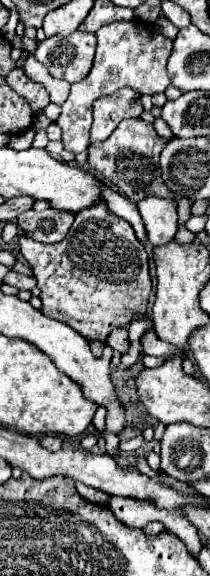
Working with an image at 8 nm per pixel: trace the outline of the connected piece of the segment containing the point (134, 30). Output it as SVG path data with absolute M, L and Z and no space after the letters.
M122 20L122 22L112 22L108 26L102 26L98 32L98 46L96 46L96 58L94 58L94 66L90 70L90 74L78 82L78 84L72 84L70 88L70 96L68 100L62 104L62 114L58 118L58 126L62 128L62 144L64 144L64 150L68 152L74 152L74 154L80 154L88 148L90 144L90 124L92 124L92 102L100 96L106 96L106 94L112 94L116 92L118 88L122 86L130 86L134 90L138 90L140 94L158 94L158 92L164 92L168 86L170 86L170 78L166 74L166 62L168 62L168 56L172 52L172 40L166 40L166 36L162 36L154 24L144 24L144 22L138 22L138 20Z

